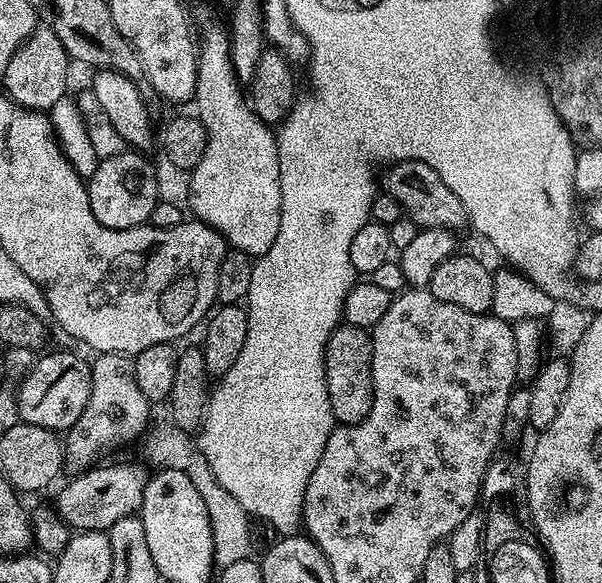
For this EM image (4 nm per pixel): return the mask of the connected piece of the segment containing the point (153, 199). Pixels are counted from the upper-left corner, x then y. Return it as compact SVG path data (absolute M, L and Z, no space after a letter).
M135 150L116 152L114 156L100 159L97 170L86 181L89 206L93 218L101 226L113 230L138 228L146 225L153 214L153 206L159 203L159 180L146 160L146 155Z

